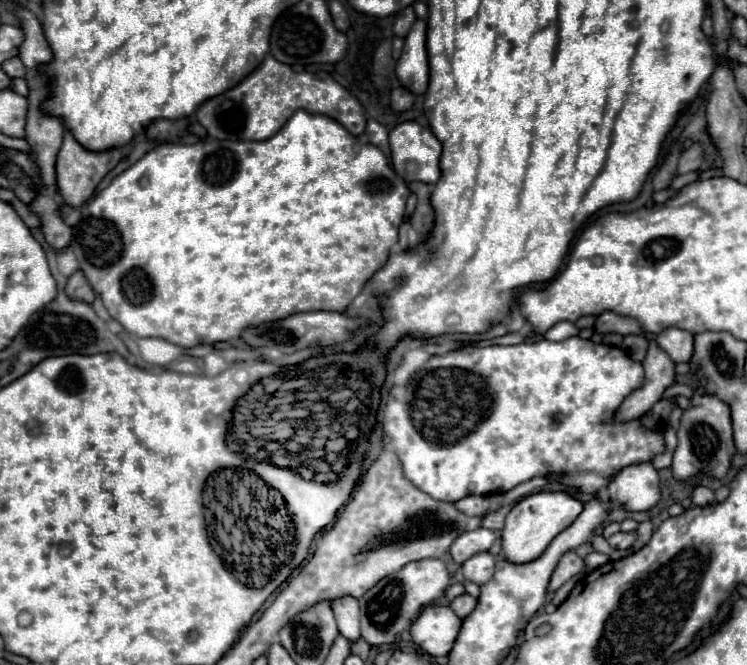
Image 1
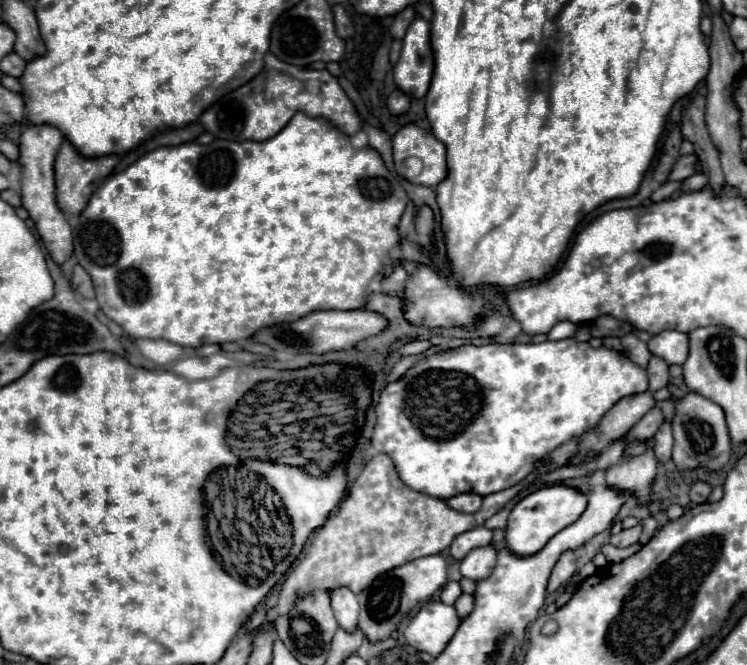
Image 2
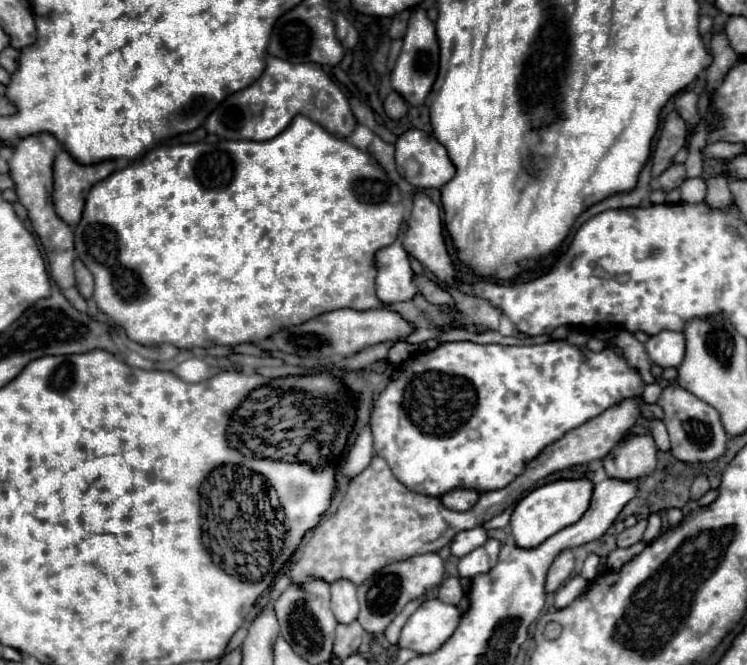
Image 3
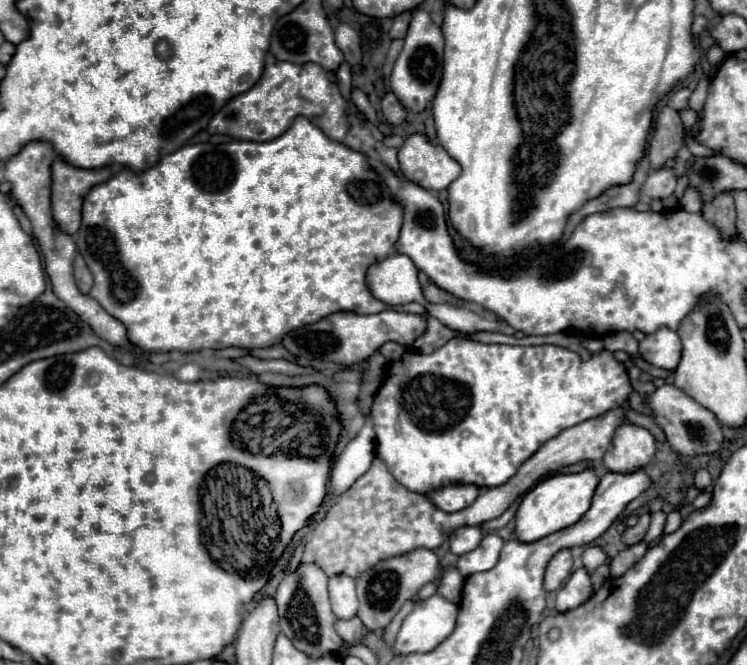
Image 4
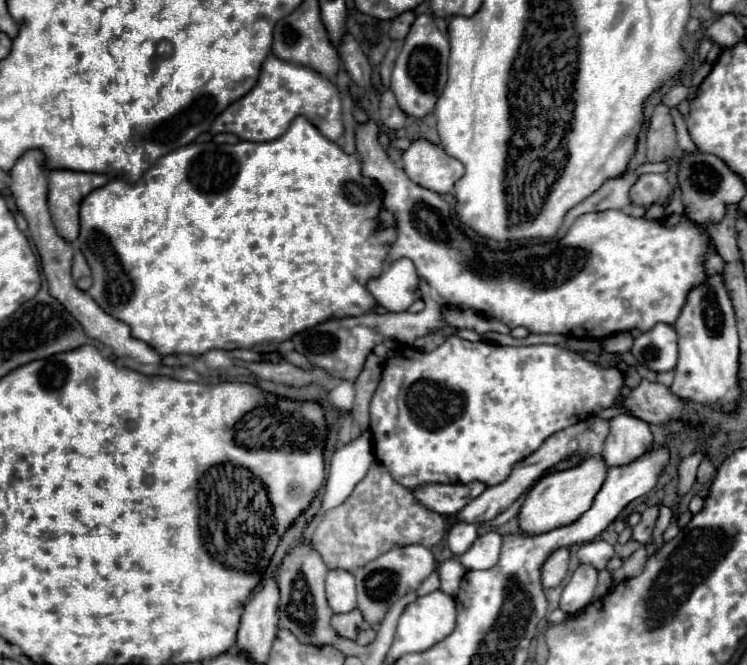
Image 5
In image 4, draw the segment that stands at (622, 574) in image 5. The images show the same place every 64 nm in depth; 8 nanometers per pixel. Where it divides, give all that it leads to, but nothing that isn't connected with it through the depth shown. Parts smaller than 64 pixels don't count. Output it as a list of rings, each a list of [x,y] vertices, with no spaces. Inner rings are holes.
[[[640,542],[640,544],[634,544],[630,546],[628,550],[620,552],[616,558],[612,558],[610,562],[610,572],[612,576],[624,576],[624,572],[628,572],[634,564],[640,562],[640,558],[644,556],[644,552],[648,550],[648,544],[646,542]]]

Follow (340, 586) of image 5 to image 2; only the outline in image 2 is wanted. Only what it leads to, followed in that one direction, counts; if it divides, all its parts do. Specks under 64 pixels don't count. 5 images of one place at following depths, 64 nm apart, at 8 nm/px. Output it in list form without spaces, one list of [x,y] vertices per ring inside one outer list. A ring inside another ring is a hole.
[[[334,588],[332,590],[332,610],[338,624],[352,632],[358,624],[358,598],[350,588]]]

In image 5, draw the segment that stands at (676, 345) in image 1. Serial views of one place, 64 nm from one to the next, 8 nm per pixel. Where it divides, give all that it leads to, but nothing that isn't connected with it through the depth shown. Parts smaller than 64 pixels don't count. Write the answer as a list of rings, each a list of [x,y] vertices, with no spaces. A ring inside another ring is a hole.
[[[656,324],[648,332],[634,338],[632,356],[652,372],[668,372],[676,366],[676,330],[670,324]]]

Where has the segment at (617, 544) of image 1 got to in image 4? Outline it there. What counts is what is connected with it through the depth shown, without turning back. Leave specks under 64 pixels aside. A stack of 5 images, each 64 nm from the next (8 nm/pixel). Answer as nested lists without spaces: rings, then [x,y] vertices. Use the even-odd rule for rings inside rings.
[[[646,512],[646,514],[640,516],[640,520],[638,520],[638,524],[636,524],[634,528],[628,528],[628,530],[622,534],[624,542],[626,542],[628,546],[642,542],[644,536],[646,536],[646,532],[648,532],[648,526],[650,526],[650,514]]]

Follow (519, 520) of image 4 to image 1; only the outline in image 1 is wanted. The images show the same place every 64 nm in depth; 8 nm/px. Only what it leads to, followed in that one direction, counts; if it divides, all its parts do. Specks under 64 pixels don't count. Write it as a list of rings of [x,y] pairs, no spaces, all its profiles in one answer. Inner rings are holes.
[[[556,490],[556,492],[536,492],[526,498],[522,498],[506,516],[506,526],[502,530],[502,550],[506,560],[524,564],[534,558],[538,558],[552,538],[560,534],[564,528],[568,528],[578,514],[582,512],[584,504],[578,498],[572,498],[568,492]]]

